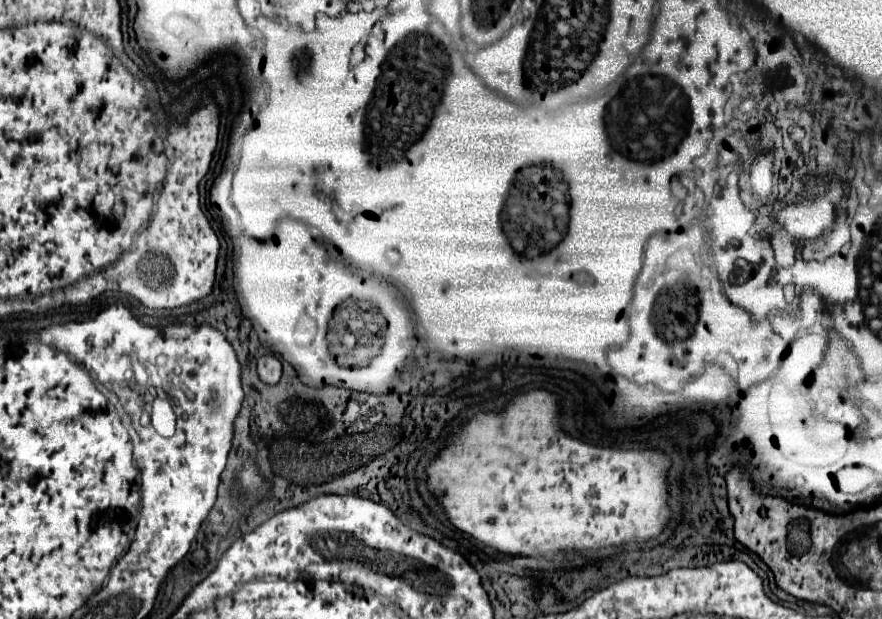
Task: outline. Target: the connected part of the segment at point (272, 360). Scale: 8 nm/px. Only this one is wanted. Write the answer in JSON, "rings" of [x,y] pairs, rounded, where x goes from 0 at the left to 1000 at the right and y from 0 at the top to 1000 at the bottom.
{"rings":[[[298,574],[294,583],[291,583],[291,599],[294,599],[294,609],[300,616],[300,619],[305,619],[305,622],[310,622],[310,619],[314,619],[316,612],[319,612],[319,599],[321,599],[321,593],[319,593],[319,583],[312,577],[312,574]]]}

